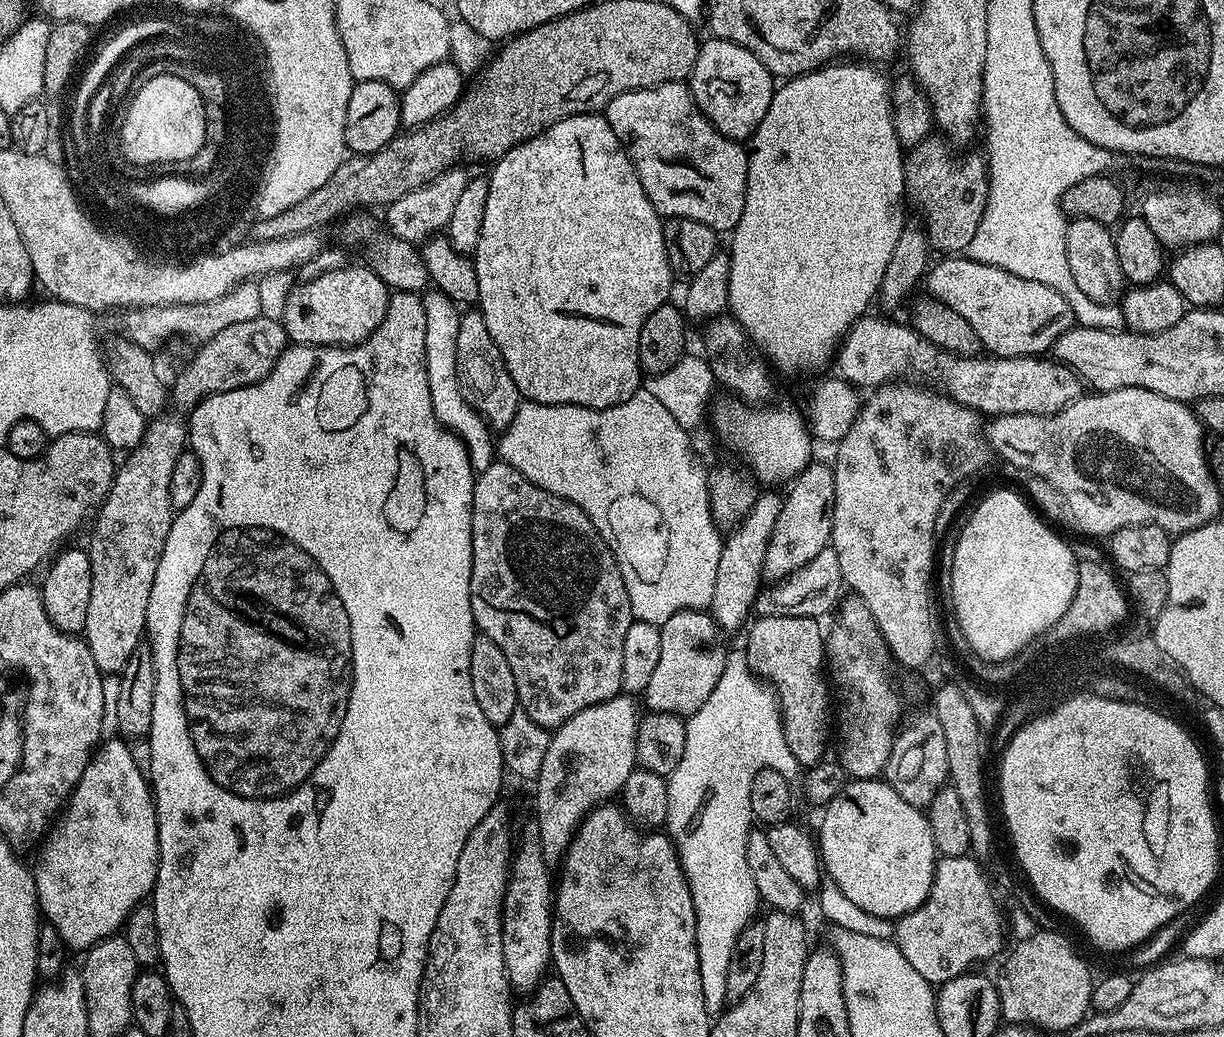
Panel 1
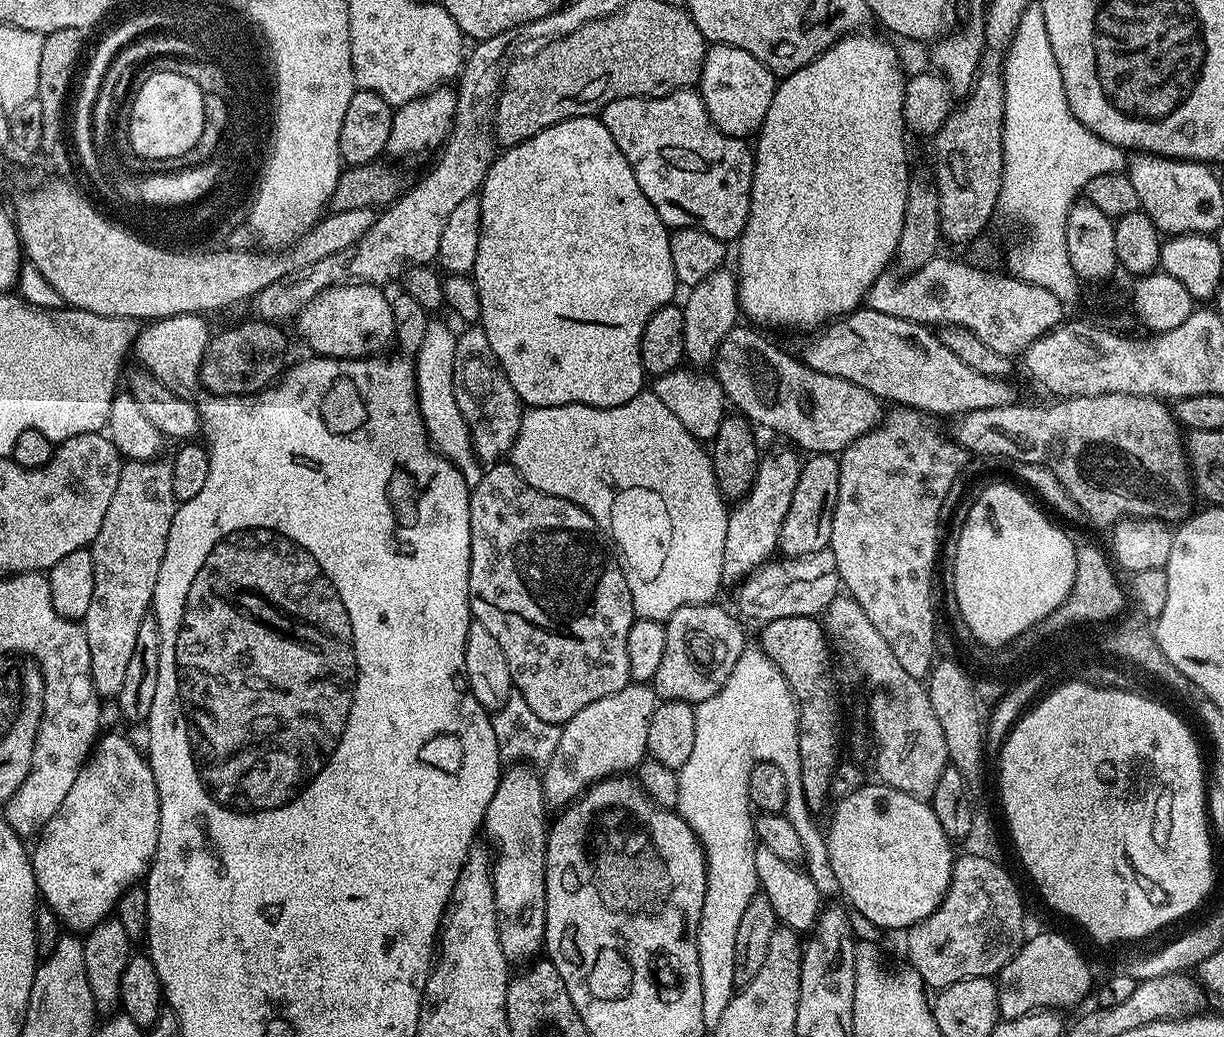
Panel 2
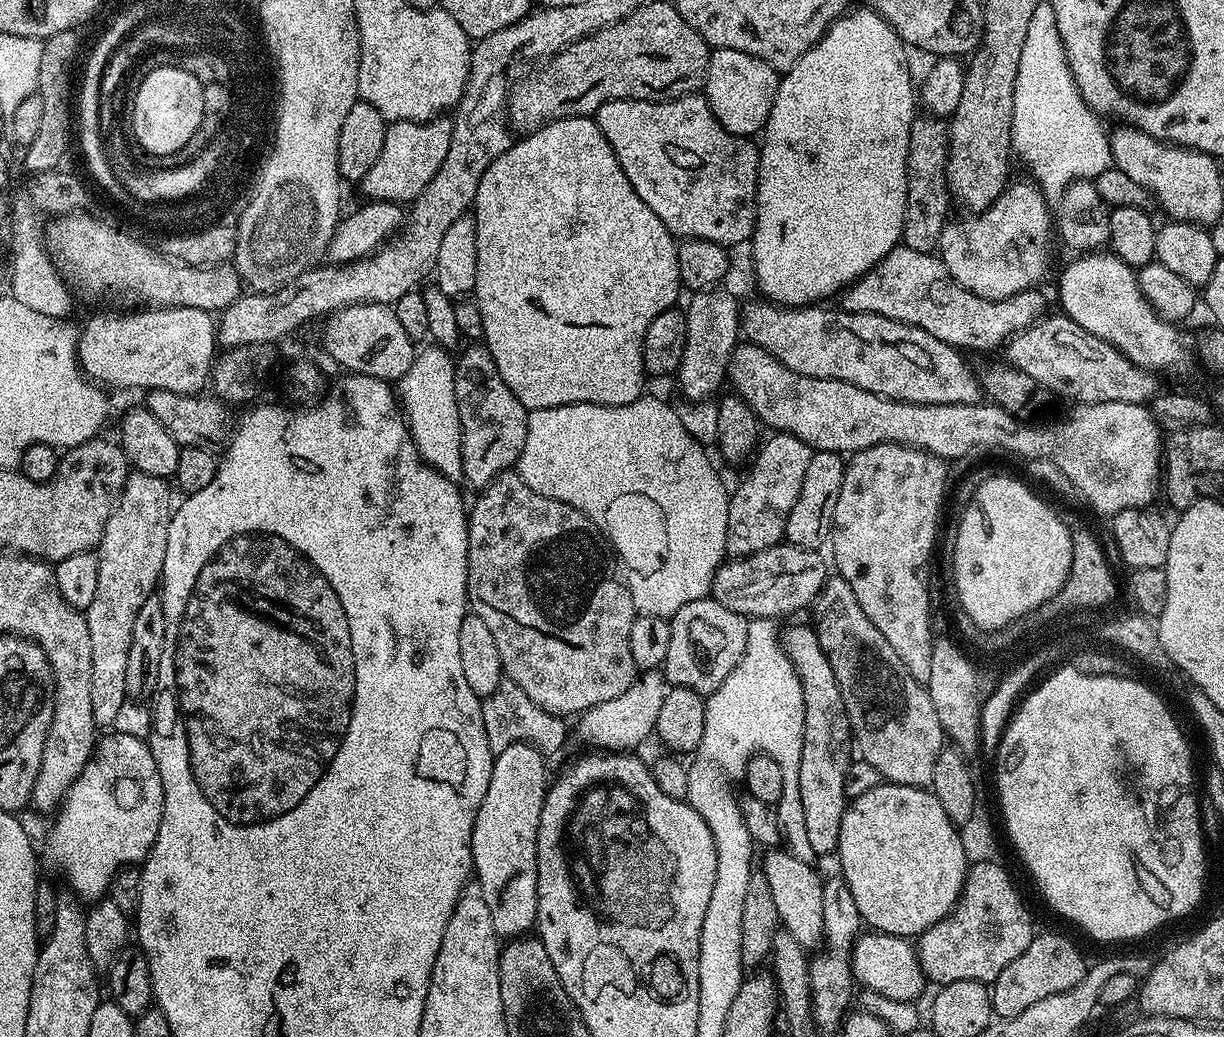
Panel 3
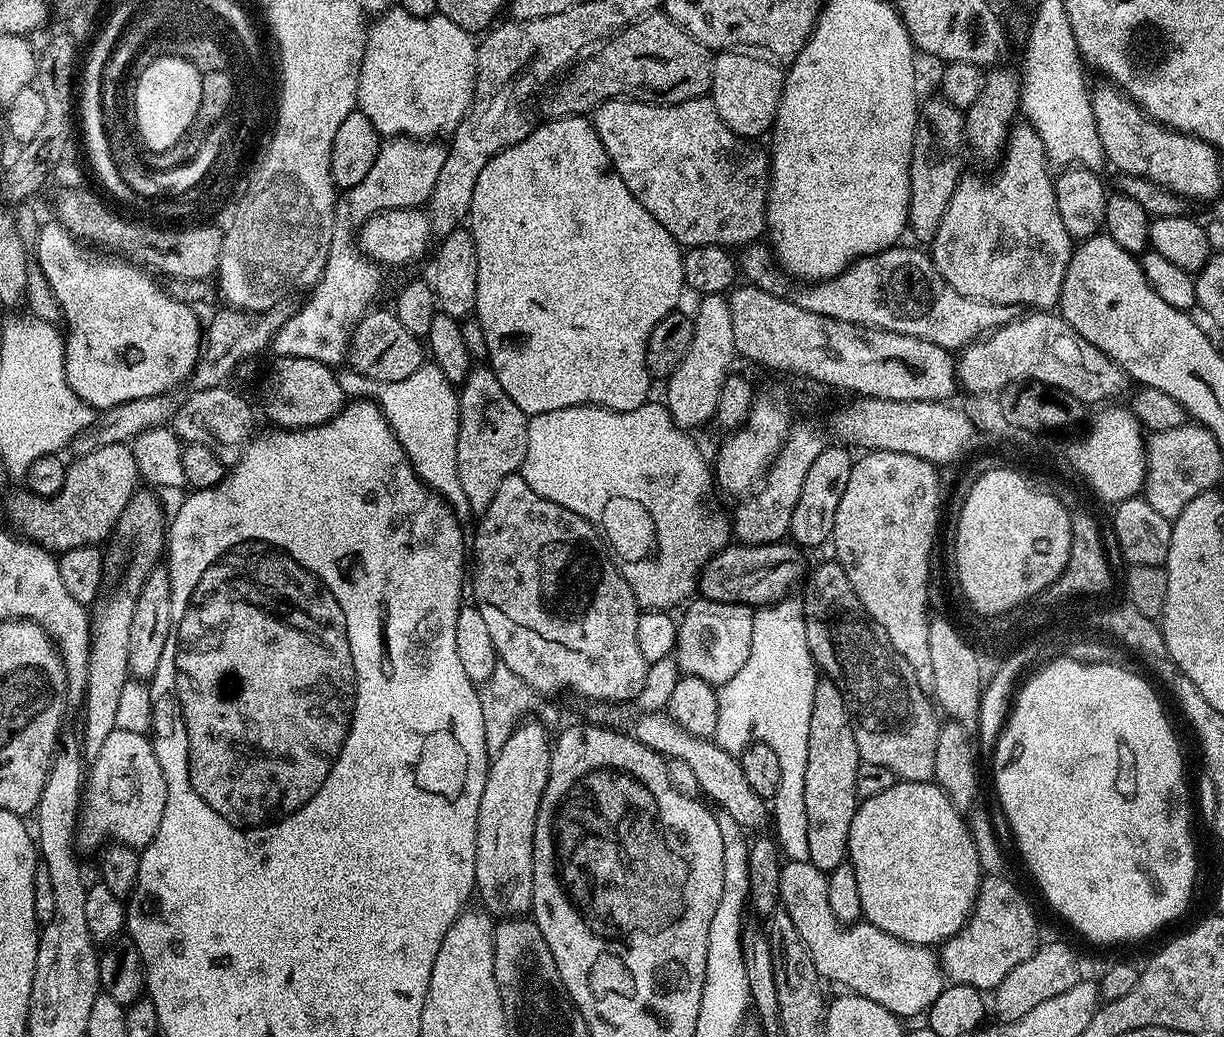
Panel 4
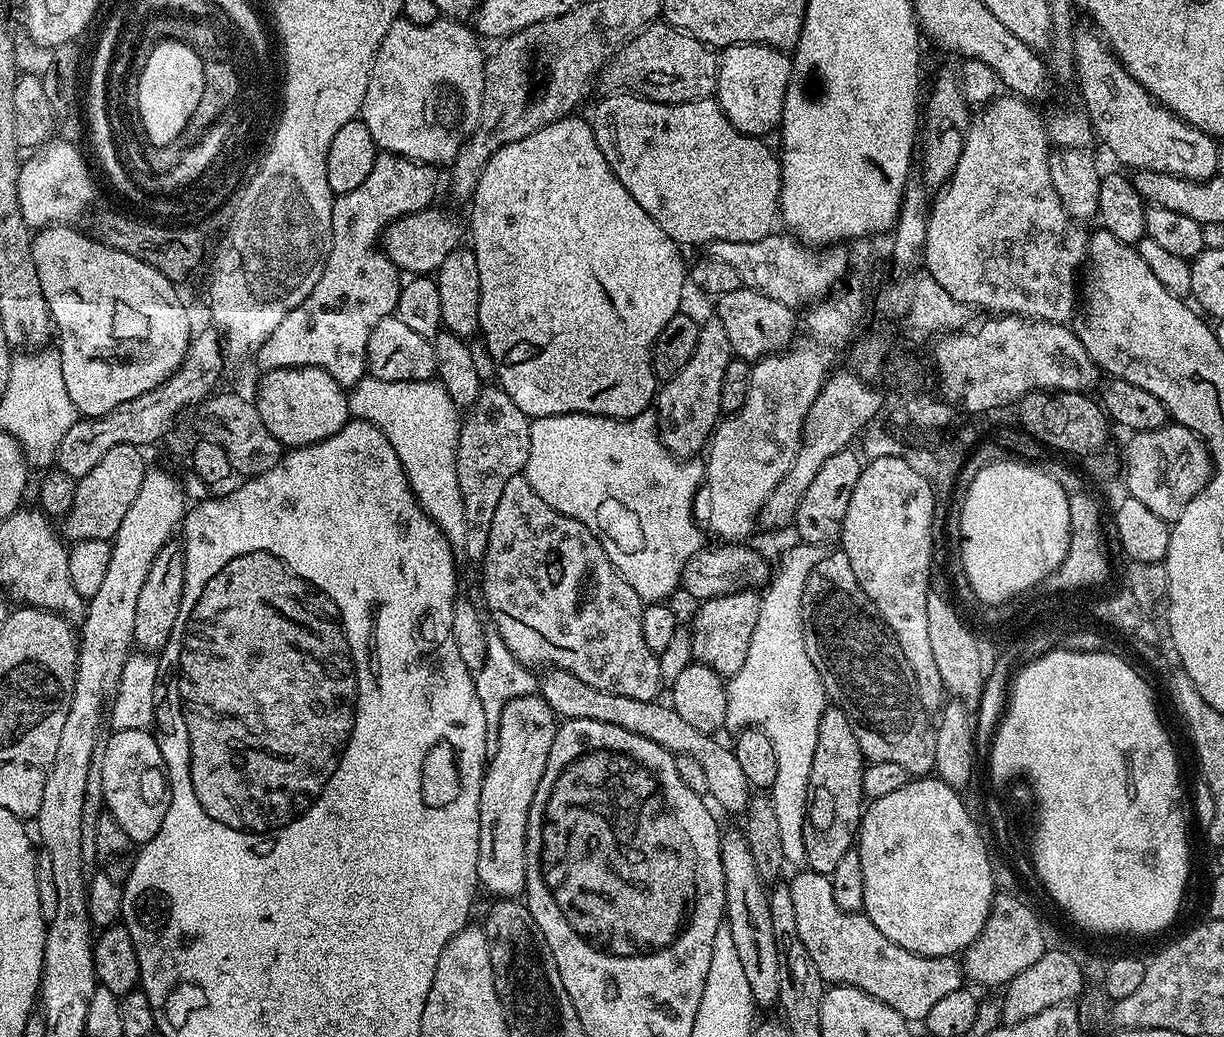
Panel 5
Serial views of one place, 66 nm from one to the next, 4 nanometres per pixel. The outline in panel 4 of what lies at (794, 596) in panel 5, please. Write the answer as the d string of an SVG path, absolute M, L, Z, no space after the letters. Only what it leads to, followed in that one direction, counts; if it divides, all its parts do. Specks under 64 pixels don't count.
M789 594L775 604L760 606L754 612L754 634L750 634L750 658L730 682L719 685L718 724L714 737L722 750L739 754L747 744L761 740L778 754L782 766L779 799L784 799L784 816L774 833L781 853L794 861L806 861L809 847L806 835L806 750L810 738L810 710L814 710L814 690L818 669L806 642L804 601Z

